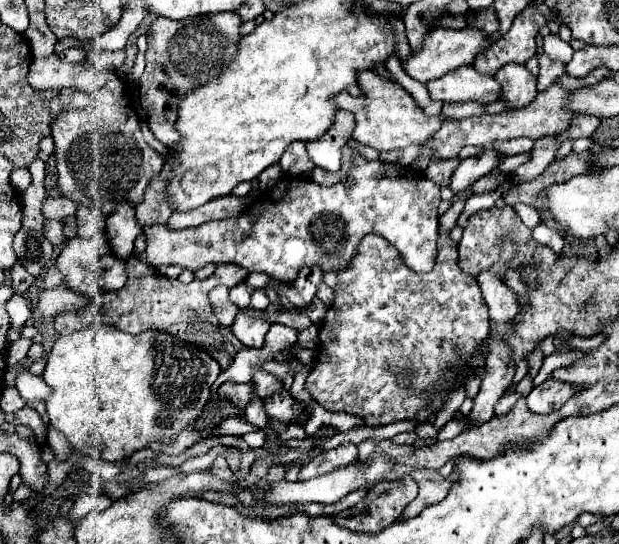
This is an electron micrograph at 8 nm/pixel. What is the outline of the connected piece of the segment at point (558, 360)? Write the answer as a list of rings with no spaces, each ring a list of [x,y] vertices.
[[[573,350],[562,353],[554,353],[545,357],[538,374],[533,379],[534,386],[538,386],[547,380],[547,378],[552,375],[554,370],[562,368],[563,366],[568,366],[569,364],[575,362],[575,360],[583,358],[583,356],[585,356],[584,352]]]

